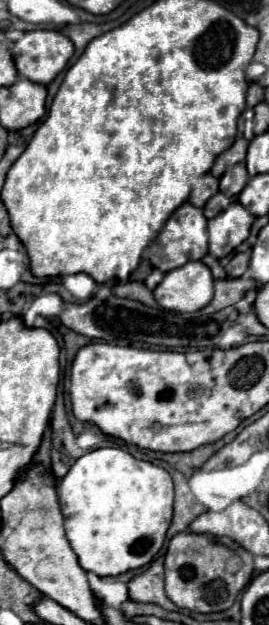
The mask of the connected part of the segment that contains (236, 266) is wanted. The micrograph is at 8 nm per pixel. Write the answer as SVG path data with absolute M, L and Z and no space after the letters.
M242 252L242 254L236 254L228 264L226 264L226 272L230 278L240 278L246 270L248 270L248 260L250 260L250 254Z

